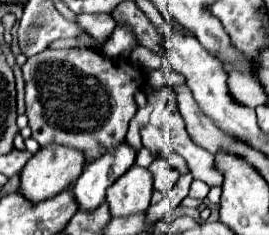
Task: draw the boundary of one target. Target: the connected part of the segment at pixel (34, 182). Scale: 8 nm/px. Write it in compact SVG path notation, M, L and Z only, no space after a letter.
M49 144L25 164L19 190L31 202L53 198L81 176L83 166L85 156L81 150Z

